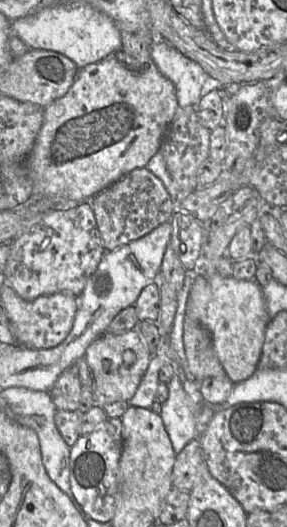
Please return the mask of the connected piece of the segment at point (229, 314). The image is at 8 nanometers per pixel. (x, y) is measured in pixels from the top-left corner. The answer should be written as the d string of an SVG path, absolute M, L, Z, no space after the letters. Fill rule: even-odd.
M254 189L254 194L253 196L245 203L245 205L243 207L241 207L241 209L235 210L233 211L228 219L226 220L226 222L209 238L209 241L204 243L204 235L203 235L203 245L202 245L202 249L201 249L201 254L199 256L199 258L197 259L197 263L195 265L194 268L194 273L195 275L200 275L203 276L207 282L209 283L210 287L211 287L211 299L207 304L207 309L205 311L205 328L209 331L209 333L211 334L211 338L212 338L212 343L213 343L213 347L214 350L216 352L216 355L218 357L218 360L220 362L220 364L222 365L226 375L228 376L228 378L234 383L240 383L242 381L245 381L246 379L248 379L258 368L258 363L260 360L260 356L261 356L261 351L262 351L262 346L264 343L264 336L265 336L265 330L267 328L267 325L269 323L269 321L271 320L269 318L269 314L266 308L266 303L265 303L265 296L262 293L262 287L253 279L253 280L237 280L235 278L233 278L232 276L230 277L223 277L221 276L217 270L216 270L216 266L217 266L217 261L219 260L219 258L221 258L222 256L226 256L227 254L227 250L228 250L228 246L230 241L232 240L233 236L236 234L236 232L244 227L244 226L248 226L250 227L251 223L257 219L257 204L258 204L258 197L261 197L258 192Z

